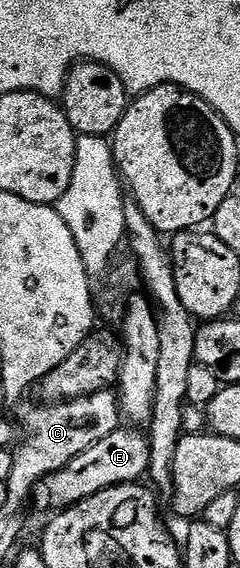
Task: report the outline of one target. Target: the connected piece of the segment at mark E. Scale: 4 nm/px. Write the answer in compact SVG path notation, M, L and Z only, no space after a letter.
M120 426L113 434L105 434L101 442L93 442L89 450L81 450L73 462L61 466L53 474L41 478L35 484L33 508L46 514L58 514L66 508L72 508L85 498L93 498L93 494L101 494L101 490L109 490L118 484L133 484L147 476L151 442L142 431L131 426Z

